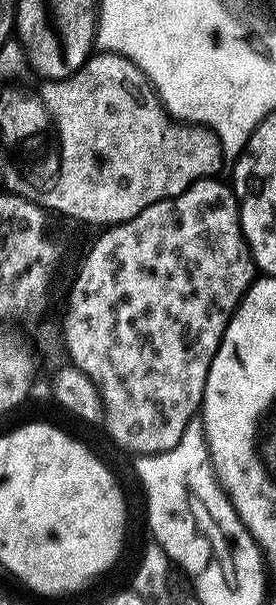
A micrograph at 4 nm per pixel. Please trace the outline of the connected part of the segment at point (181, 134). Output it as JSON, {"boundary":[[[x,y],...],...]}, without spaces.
{"boundary":[[[112,53],[94,54],[73,75],[56,81],[45,81],[40,84],[39,98],[41,102],[49,99],[47,107],[57,107],[57,119],[73,119],[77,127],[73,127],[73,135],[69,135],[69,123],[65,123],[65,183],[69,183],[69,217],[76,219],[90,219],[93,223],[100,225],[112,225],[115,223],[126,223],[131,217],[135,217],[147,205],[155,205],[164,199],[173,199],[179,193],[183,193],[192,183],[198,183],[200,179],[212,179],[220,176],[221,166],[227,163],[225,150],[221,147],[221,138],[211,130],[199,123],[188,123],[178,121],[165,110],[165,104],[157,97],[156,91],[149,78],[144,75],[129,59]]]}

